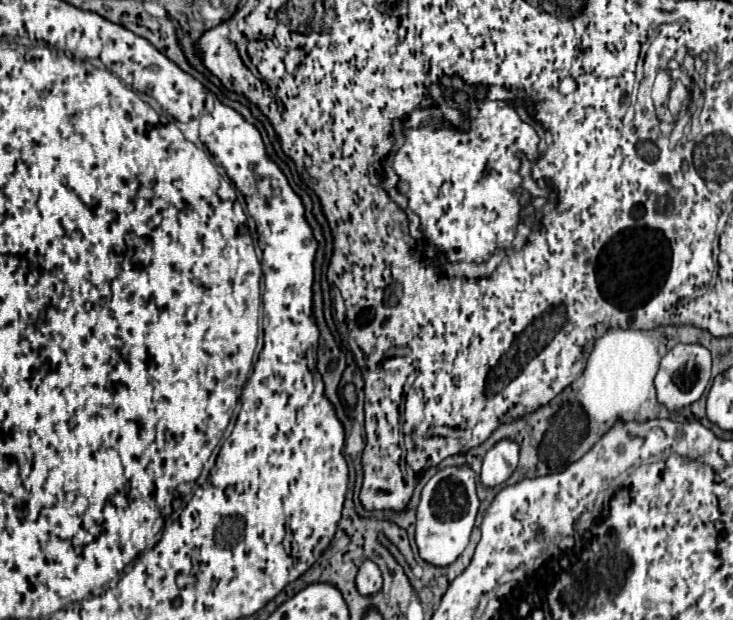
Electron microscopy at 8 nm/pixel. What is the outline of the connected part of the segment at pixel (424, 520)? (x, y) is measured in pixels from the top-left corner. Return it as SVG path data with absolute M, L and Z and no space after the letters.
M468 464L446 466L444 470L436 472L422 490L422 500L416 516L416 544L420 556L434 566L452 564L470 540L478 506L480 500L476 494L476 474Z

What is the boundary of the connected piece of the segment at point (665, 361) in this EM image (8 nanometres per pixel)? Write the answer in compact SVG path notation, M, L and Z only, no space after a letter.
M676 344L660 362L660 370L656 374L656 390L658 390L658 400L672 412L672 410L680 410L686 408L688 404L696 402L704 388L708 386L710 380L710 366L712 366L712 358L708 348L704 348L702 344Z

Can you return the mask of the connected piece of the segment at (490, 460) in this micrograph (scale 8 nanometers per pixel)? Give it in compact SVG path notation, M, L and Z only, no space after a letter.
M512 438L496 442L484 456L480 472L482 484L492 488L506 482L518 466L518 456L520 456L520 444L516 444Z

